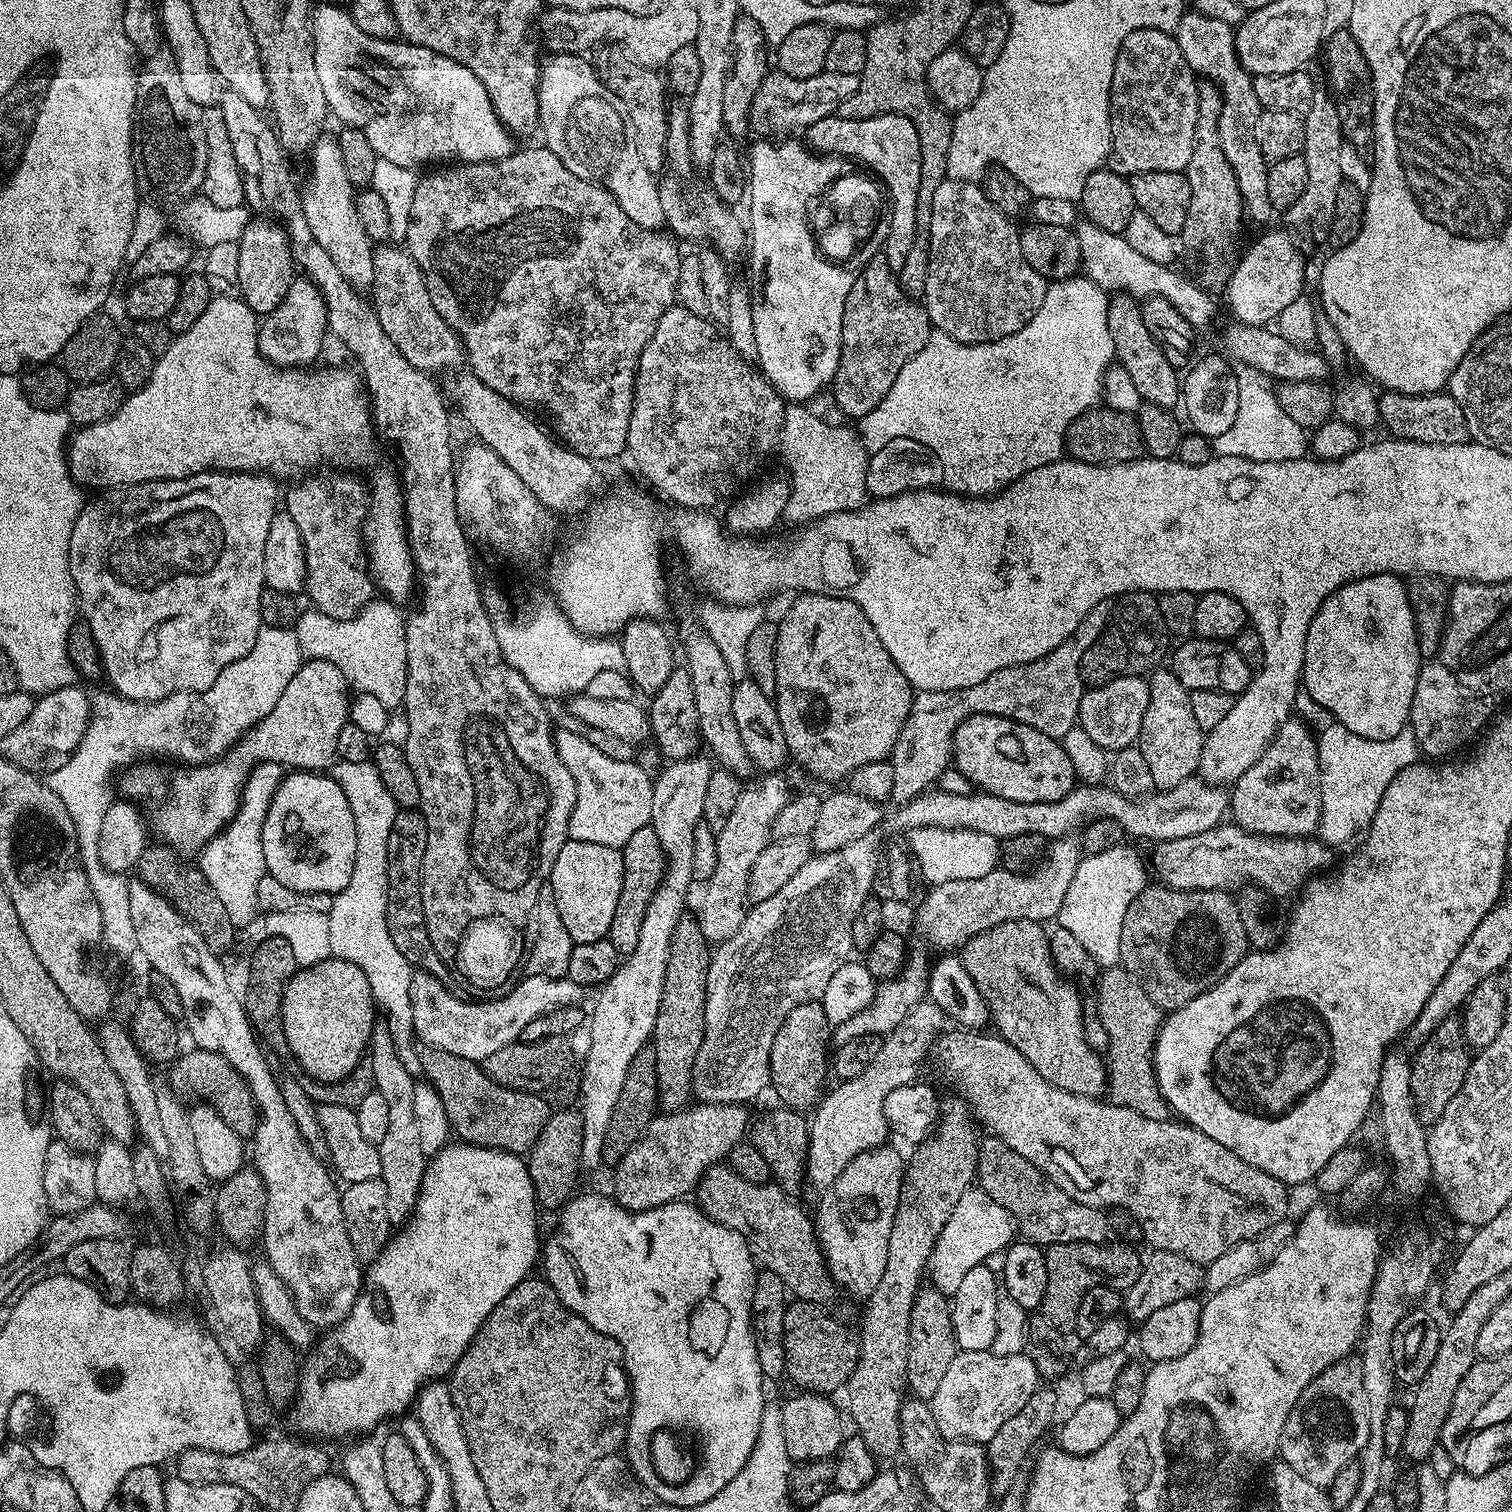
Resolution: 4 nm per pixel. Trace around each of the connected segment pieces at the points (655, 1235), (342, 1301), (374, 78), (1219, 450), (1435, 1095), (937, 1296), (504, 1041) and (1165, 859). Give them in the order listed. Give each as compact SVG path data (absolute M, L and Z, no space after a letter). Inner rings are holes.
M588 1192L585 1196L573 1195L572 1199L559 1209L560 1221L552 1232L552 1237L547 1237L542 1248L542 1268L544 1264L543 1279L558 1294L561 1302L574 1314L578 1314L594 1330L614 1338L622 1350L624 1371L628 1373L628 1383L632 1385L632 1409L628 1415L628 1429L622 1449L623 1455L631 1466L632 1472L645 1489L653 1492L655 1499L662 1504L674 1506L698 1506L702 1502L710 1502L726 1482L746 1466L754 1446L758 1442L758 1430L762 1426L762 1410L766 1403L764 1397L764 1384L766 1377L762 1374L762 1366L758 1366L758 1354L754 1350L754 1338L752 1337L752 1299L754 1298L754 1286L758 1275L758 1264L749 1248L746 1238L734 1230L730 1230L721 1224L714 1224L709 1216L705 1216L699 1207L692 1206L689 1210L683 1199L673 1200L671 1204L664 1204L660 1208L651 1208L641 1212L626 1210L611 1195L599 1196L596 1192ZM659 1428L685 1428L690 1432L698 1431L703 1434L702 1459L706 1461L699 1467L697 1477L693 1478L687 1486L662 1486L661 1480L651 1472L649 1464L649 1439Z
M138 878L129 879L128 886L130 919L137 935L139 955L144 955L152 963L151 971L166 974L174 990L178 990L178 998L182 998L184 1011L182 1020L183 1023L188 1023L188 1032L193 1040L191 1043L202 1050L222 1054L226 1062L230 1062L230 1066L234 1066L234 1070L242 1074L246 1086L250 1086L250 1094L256 1103L256 1114L259 1117L256 1121L256 1132L250 1137L250 1160L251 1163L252 1160L256 1163L255 1175L266 1190L266 1214L262 1233L263 1259L291 1290L293 1298L296 1299L298 1314L302 1314L305 1322L316 1330L331 1330L344 1321L346 1314L350 1314L362 1291L362 1266L354 1254L354 1246L350 1246L350 1234L346 1234L346 1218L342 1218L340 1201L341 1189L336 1188L337 1181L329 1172L325 1161L320 1161L312 1153L315 1151L298 1130L294 1114L290 1114L282 1098L281 1081L276 1080L271 1066L268 1065L269 1057L252 1029L248 1013L244 1010L243 999L238 992L236 996L223 966L220 965L221 957L212 952L210 946L206 946L206 942L202 942L202 934L198 934L195 926L188 923L188 919L165 896L158 894Z
M320 4L316 8L315 5L310 15L314 66L318 66L318 82L322 82L328 111L335 119L337 116L341 120L341 125L362 130L362 134L366 134L366 142L370 142L379 159L394 162L394 166L416 170L419 164L436 166L441 162L487 164L489 160L506 158L514 151L513 133L498 118L486 94L486 86L478 82L469 68L417 44L399 39L370 38L354 26L354 18L343 7Z
M1245 367L1238 375L1238 414L1234 414L1234 426L1212 440L1213 453L1247 460L1298 460L1309 448L1306 430L1282 410L1273 381L1261 372Z
M1449 1018L1430 1033L1419 1045L1420 1048L1411 1057L1412 1073L1410 1074L1410 1090L1414 1098L1414 1106L1418 1118L1426 1126L1431 1126L1442 1118L1446 1106L1454 1099L1454 1094L1462 1090L1462 1082L1466 1082L1466 1074L1470 1063L1470 1049L1464 1041L1464 1031L1459 1019Z
M921 1287L917 1291L916 1301L912 1303L912 1313L908 1319L908 1357L904 1367L907 1391L915 1399L931 1402L950 1362L954 1362L957 1351L949 1297L937 1288Z
M423 970L412 973L410 1006L415 1039L477 1062L494 1054L494 1050L502 1050L502 1046L517 1043L534 1018L542 1018L559 1008L579 1005L585 992L581 985L567 978L525 975L517 979L514 987L500 999L477 1002L455 991L452 993L442 981L440 976L432 976Z
M1221 822L1217 825L1216 828L1211 828L1210 830L1204 830L1201 834L1194 834L1193 837L1189 838L1178 838L1170 840L1161 840L1153 848L1152 852L1152 864L1150 860L1151 871L1161 879L1159 880L1163 885L1166 885L1169 888L1174 889L1214 889L1218 886L1218 881L1216 881L1216 876L1246 876L1253 885L1257 885L1264 889L1265 892L1268 892L1269 895L1275 898L1277 901L1282 902L1286 899L1287 896L1295 897L1297 893L1303 889L1304 885L1308 883L1309 880L1313 879L1317 874L1323 873L1325 870L1331 869L1332 864L1332 852L1333 849L1329 845L1325 844L1323 840L1319 838L1299 838L1296 836L1253 836L1252 833L1247 832L1245 828L1241 828L1239 824L1235 822Z

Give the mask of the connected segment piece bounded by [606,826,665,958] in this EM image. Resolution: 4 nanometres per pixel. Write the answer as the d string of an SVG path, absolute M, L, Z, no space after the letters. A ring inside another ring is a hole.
M652 827L637 830L622 849L624 853L624 877L622 878L622 894L618 894L618 907L614 910L614 922L610 922L610 930L606 939L618 950L621 957L627 958L638 946L638 934L642 930L642 918L646 918L646 906L650 906L650 898L654 898L654 890L658 888L664 876L664 851L658 842L658 834Z

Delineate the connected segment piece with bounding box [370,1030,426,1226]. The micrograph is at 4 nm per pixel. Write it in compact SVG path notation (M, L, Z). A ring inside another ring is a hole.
M387 1030L373 1032L370 1059L374 1066L375 1091L380 1092L382 1098L386 1098L390 1114L386 1138L382 1138L378 1146L382 1162L380 1179L386 1186L386 1214L389 1225L403 1226L407 1224L418 1202L422 1178L426 1171L426 1157L418 1138L418 1121L414 1119L414 1086L417 1081L413 1073L406 1070L402 1058L398 1058L392 1033Z

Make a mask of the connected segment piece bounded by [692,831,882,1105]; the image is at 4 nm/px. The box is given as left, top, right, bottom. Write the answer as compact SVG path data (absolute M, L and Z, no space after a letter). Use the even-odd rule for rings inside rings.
M875 831L867 832L862 838L849 842L848 845L842 846L840 850L813 855L806 862L806 866L802 866L802 870L798 870L798 874L794 874L794 878L790 878L790 882L786 882L786 886L782 886L782 890L778 890L778 894L770 894L770 898L755 901L745 911L741 928L733 937L715 945L708 962L708 981L706 982L708 997L704 1011L704 1037L702 1038L702 1046L698 1046L698 1058L694 1058L694 1070L692 1071L692 1095L697 1101L705 1104L747 1105L748 1100L754 1099L763 1088L769 1087L770 1046L774 1046L774 1034L778 1034L782 1022L786 1022L786 1014L790 1014L790 1010L794 1010L794 1006L798 1006L802 1002L823 1001L826 994L826 985L830 983L830 978L834 978L838 966L849 963L851 956L848 955L853 955L850 926L854 926L860 911L864 909L865 902L873 895L872 883L876 877L876 867L880 864L882 855L882 844L880 848L880 840L876 835Z

